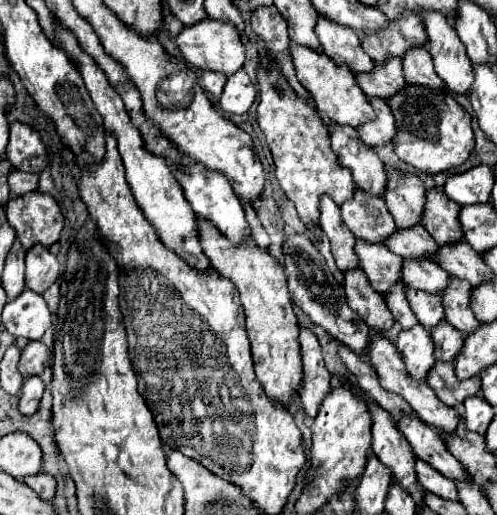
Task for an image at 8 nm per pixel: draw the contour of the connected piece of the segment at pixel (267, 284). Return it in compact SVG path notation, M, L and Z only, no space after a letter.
M199 220L199 234L201 246L211 260L211 268L215 268L219 276L231 280L241 294L257 380L275 404L287 408L293 394L297 394L299 386L303 386L303 362L297 342L299 324L293 314L285 270L269 252L263 252L253 238L247 238L247 242L235 246L227 242L227 238L207 220Z

